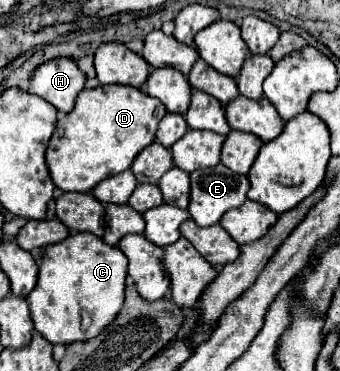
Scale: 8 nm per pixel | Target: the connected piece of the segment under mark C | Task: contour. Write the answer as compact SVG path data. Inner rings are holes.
M70 234L60 244L52 244L46 250L32 252L38 264L36 288L28 294L28 304L36 330L52 344L72 344L96 338L120 312L124 302L124 280L128 274L128 260L116 248L104 244L102 238L94 234Z

